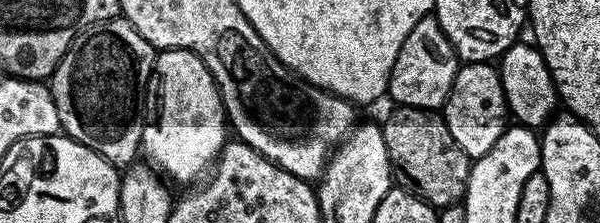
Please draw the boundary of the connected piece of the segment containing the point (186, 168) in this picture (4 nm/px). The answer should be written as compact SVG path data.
M184 49L159 50L154 56L153 78L156 87L158 83L162 104L158 107L158 116L144 125L141 154L147 155L151 159L147 160L171 184L193 184L193 179L217 160L218 152L228 142L228 115L218 94L218 84L204 61Z

